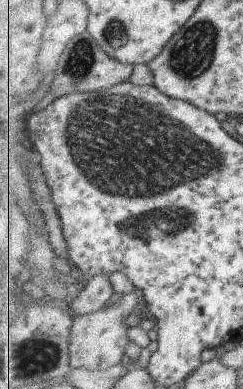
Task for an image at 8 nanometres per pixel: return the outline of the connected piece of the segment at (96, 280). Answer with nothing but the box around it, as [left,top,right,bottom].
[64,273,115,316]

